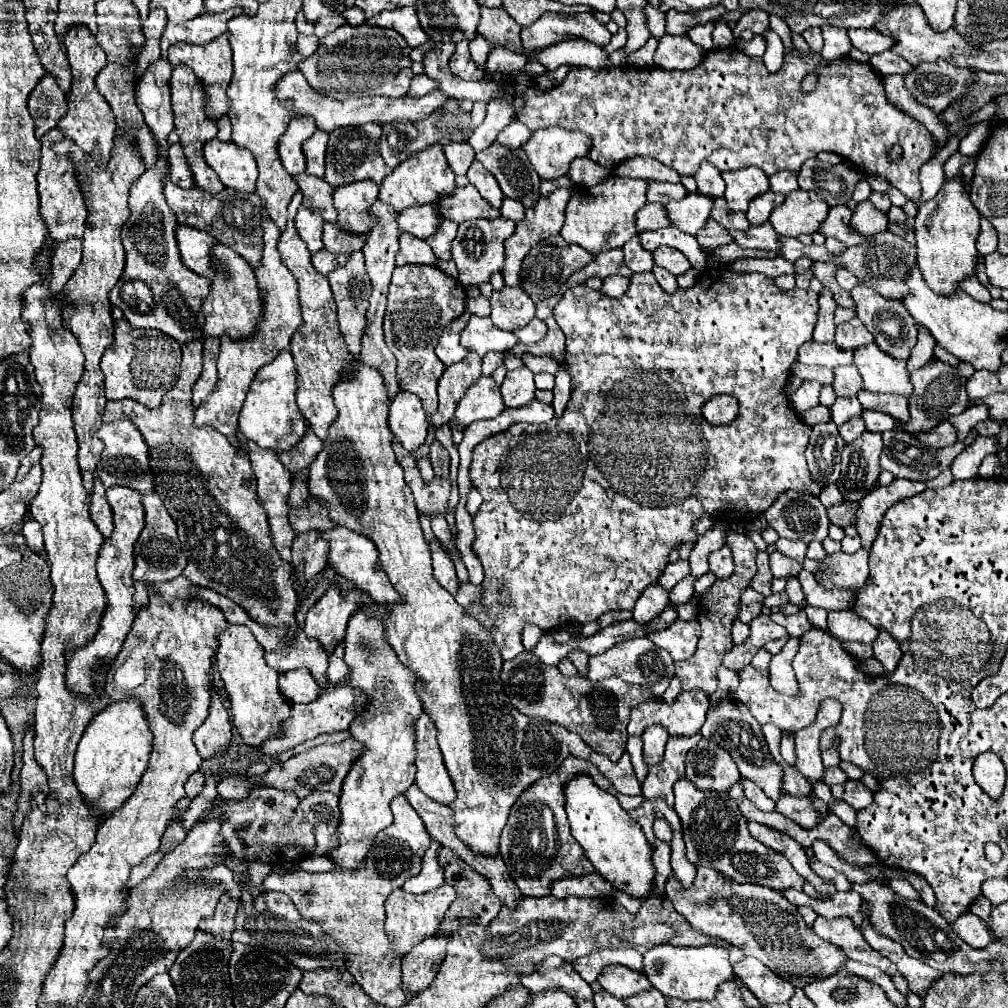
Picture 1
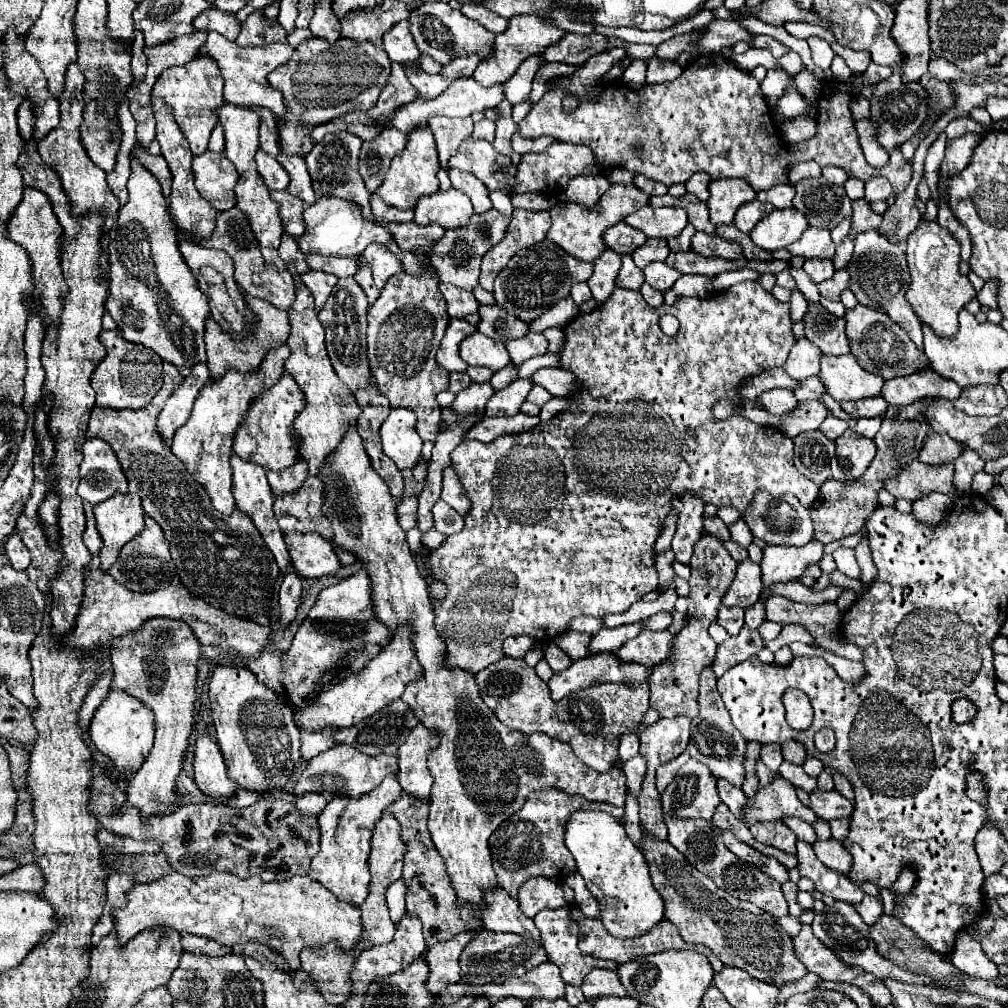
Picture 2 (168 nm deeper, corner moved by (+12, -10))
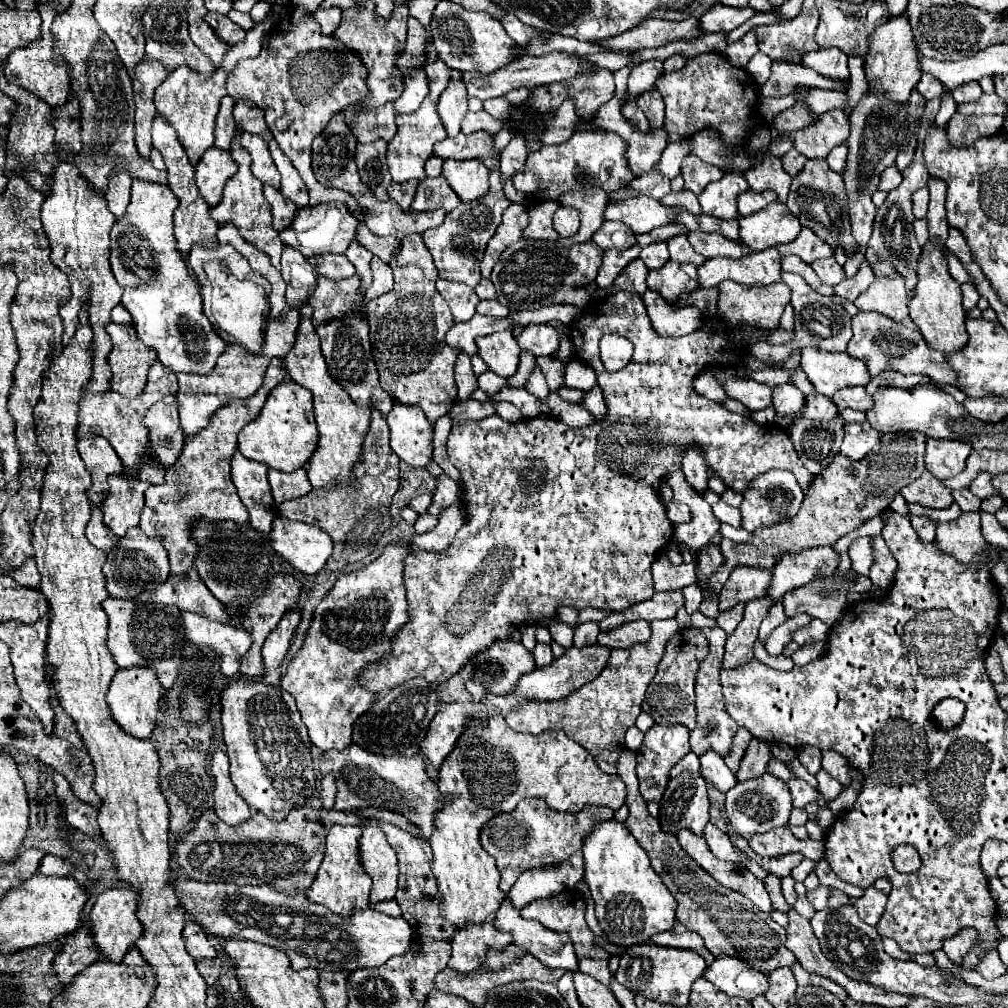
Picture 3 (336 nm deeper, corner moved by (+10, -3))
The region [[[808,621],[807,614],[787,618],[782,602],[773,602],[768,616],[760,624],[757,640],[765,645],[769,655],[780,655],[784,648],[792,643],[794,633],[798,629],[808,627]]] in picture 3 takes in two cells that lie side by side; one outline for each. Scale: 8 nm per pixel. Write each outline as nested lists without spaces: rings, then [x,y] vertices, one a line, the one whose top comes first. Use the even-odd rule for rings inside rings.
[[[773,602],[773,607],[770,608],[768,616],[766,616],[766,618],[762,620],[762,624],[760,624],[757,640],[760,641],[762,645],[765,645],[768,637],[774,632],[774,629],[783,625],[783,622],[786,621],[787,617],[784,614],[782,602]]]
[[[798,614],[794,617],[787,618],[783,625],[774,629],[770,637],[767,639],[765,649],[771,656],[782,654],[784,648],[792,643],[793,635],[798,629],[808,627],[809,617],[807,614]]]

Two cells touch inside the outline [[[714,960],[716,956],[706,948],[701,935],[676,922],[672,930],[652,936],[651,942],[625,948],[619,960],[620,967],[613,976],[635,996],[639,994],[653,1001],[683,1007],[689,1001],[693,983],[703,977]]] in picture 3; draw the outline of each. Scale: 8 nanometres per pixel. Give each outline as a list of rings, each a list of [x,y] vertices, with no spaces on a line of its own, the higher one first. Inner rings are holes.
[[[679,922],[674,924],[672,930],[652,936],[651,942],[656,943],[656,945],[662,945],[663,947],[695,951],[698,953],[698,956],[702,957],[703,961],[706,961],[707,966],[716,960],[716,956],[712,955],[710,950],[706,948],[701,935],[684,927]]]
[[[646,942],[625,948],[620,957],[620,967],[613,974],[618,983],[624,985],[634,995],[643,995],[653,1001],[668,1003],[678,1007],[686,1006],[692,985],[703,977],[707,969],[706,961],[695,951],[663,947],[654,942]]]

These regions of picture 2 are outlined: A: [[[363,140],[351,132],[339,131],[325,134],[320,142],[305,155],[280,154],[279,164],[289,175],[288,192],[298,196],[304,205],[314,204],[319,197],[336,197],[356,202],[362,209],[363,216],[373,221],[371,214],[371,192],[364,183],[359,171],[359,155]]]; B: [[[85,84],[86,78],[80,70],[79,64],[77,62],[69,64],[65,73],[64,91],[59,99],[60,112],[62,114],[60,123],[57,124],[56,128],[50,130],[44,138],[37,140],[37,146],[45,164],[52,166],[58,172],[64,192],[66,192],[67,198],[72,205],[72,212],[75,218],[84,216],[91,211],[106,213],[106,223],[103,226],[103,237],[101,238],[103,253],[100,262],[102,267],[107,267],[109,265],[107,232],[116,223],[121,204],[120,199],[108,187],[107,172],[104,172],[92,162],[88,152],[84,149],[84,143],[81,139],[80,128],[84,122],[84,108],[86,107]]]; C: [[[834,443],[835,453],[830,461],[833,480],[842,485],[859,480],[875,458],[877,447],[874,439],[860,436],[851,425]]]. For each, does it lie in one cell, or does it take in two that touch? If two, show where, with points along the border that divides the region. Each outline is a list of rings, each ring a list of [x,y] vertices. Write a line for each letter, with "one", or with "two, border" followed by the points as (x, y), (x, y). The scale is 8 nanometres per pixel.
A: two, border (305, 155), (304, 161), (311, 180), (311, 186), (313, 192), (318, 197)
B: one
C: one

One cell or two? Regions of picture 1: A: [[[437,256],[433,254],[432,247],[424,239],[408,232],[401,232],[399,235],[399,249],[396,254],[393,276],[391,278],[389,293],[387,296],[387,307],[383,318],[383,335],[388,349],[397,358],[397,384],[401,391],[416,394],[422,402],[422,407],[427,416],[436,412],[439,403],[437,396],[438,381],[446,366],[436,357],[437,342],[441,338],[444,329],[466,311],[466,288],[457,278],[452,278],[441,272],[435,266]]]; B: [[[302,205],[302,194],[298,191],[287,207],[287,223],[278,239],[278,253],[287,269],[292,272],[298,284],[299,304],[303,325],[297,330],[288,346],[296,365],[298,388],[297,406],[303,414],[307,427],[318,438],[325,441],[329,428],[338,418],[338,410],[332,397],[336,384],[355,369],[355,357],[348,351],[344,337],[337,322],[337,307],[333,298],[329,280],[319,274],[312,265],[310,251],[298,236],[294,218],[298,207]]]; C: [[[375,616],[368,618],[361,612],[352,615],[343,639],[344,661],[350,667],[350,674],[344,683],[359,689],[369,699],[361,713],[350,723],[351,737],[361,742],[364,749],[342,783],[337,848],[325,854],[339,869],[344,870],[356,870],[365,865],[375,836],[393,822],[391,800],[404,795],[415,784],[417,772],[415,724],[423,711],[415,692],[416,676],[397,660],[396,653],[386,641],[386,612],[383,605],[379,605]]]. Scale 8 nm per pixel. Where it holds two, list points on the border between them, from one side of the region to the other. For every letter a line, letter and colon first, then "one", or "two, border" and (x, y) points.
A: two, border (434, 265), (406, 263), (396, 267)
B: one
C: one

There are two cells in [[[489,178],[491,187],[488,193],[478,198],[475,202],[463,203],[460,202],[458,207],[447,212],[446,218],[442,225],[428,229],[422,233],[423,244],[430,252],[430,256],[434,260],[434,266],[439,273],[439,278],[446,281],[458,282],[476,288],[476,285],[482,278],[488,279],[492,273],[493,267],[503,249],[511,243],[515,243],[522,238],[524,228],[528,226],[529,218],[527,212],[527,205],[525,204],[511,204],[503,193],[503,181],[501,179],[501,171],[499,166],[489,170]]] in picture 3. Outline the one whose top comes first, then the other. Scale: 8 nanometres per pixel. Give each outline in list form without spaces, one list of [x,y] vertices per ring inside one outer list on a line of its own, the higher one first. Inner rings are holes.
[[[498,165],[489,170],[489,178],[491,187],[484,197],[471,203],[460,202],[458,207],[447,212],[442,225],[428,229],[421,234],[423,244],[430,252],[441,279],[476,288],[483,278],[479,268],[480,261],[482,261],[487,243],[490,242],[501,223],[502,214],[511,205],[503,193],[503,181]]]
[[[511,204],[502,214],[502,219],[496,233],[487,243],[482,261],[480,261],[480,272],[484,279],[488,279],[492,273],[493,267],[503,249],[511,243],[515,243],[522,238],[524,228],[528,226],[529,218],[527,205]]]

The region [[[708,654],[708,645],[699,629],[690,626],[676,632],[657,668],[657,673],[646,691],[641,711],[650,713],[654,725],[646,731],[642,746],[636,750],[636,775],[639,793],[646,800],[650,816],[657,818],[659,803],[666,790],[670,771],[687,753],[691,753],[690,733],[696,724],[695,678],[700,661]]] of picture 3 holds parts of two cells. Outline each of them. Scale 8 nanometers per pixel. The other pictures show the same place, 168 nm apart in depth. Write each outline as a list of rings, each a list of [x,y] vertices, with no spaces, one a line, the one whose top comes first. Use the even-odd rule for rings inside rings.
[[[690,626],[676,632],[657,668],[657,673],[646,691],[641,711],[650,713],[655,725],[682,725],[690,732],[696,724],[695,678],[700,661],[708,654],[708,645],[699,629]]]
[[[654,724],[646,731],[642,740],[642,746],[635,752],[639,793],[641,793],[642,797],[646,800],[647,809],[651,817],[658,817],[659,803],[662,800],[663,793],[671,778],[670,771],[687,753],[691,753],[689,742],[690,733],[691,732],[687,728],[683,728],[682,725],[663,726]]]

